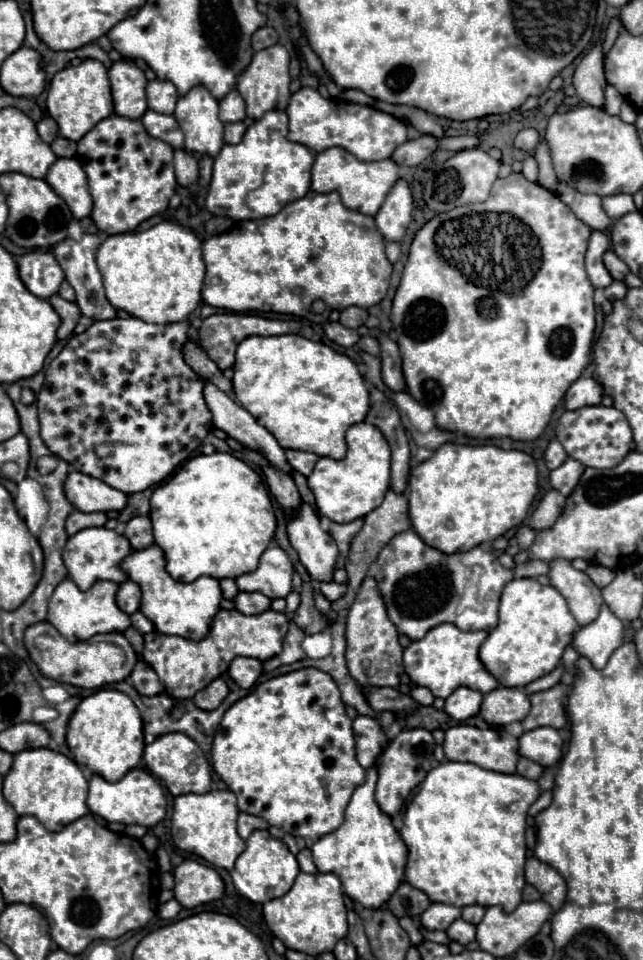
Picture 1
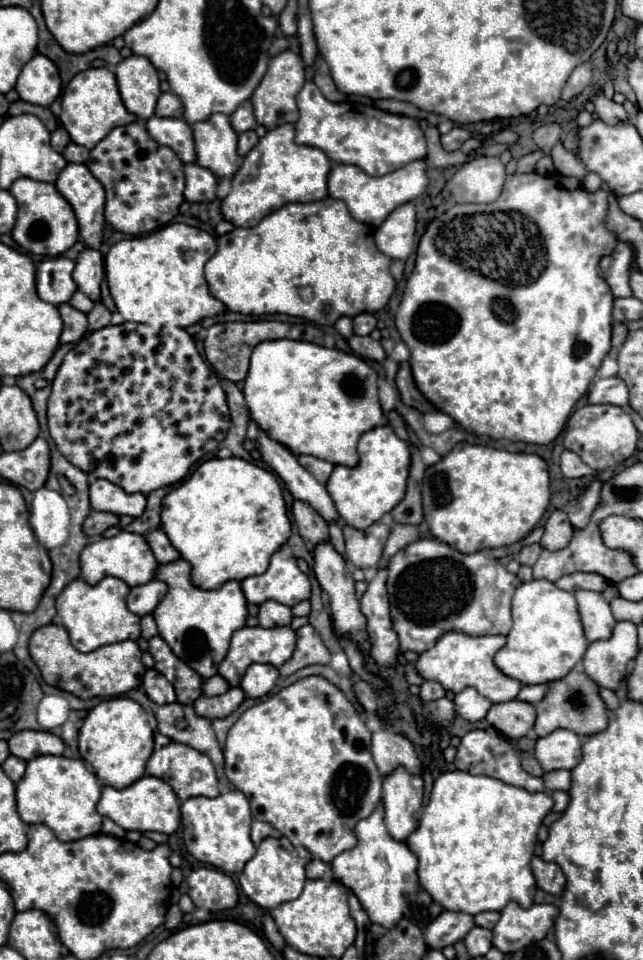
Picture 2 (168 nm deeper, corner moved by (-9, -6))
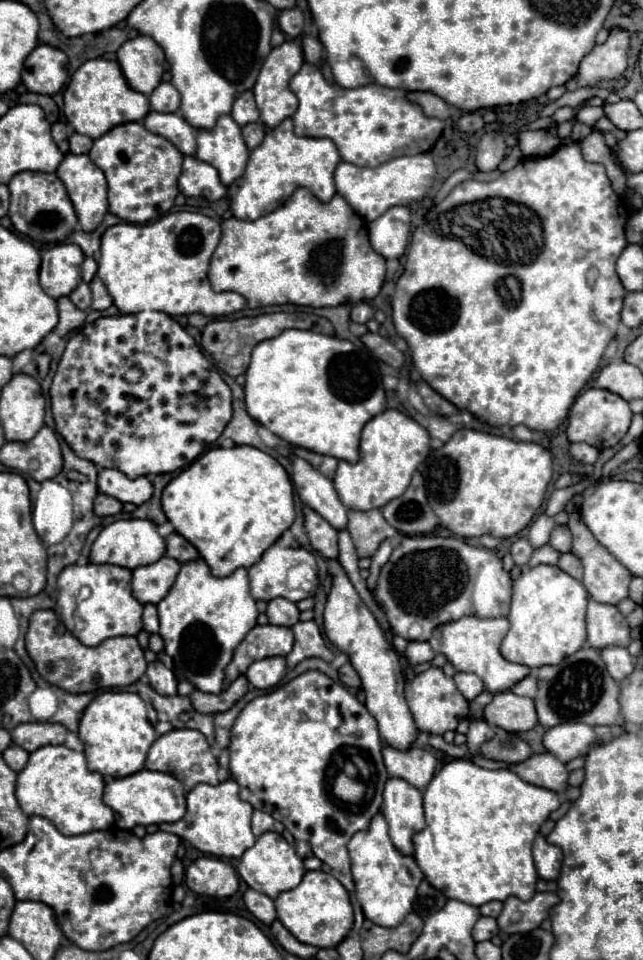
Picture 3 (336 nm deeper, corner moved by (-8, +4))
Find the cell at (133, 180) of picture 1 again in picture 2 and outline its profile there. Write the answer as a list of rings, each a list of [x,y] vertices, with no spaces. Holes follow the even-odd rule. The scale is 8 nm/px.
[[[134,121],[122,127],[112,129],[92,151],[88,159],[88,169],[106,189],[106,223],[124,235],[144,235],[168,225],[176,215],[178,207],[184,201],[184,163],[176,157],[170,147],[158,145],[146,131],[144,123]]]

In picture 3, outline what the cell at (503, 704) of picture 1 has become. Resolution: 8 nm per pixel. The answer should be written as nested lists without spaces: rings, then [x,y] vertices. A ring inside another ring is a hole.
[[[511,691],[499,693],[485,707],[485,721],[501,727],[507,733],[525,733],[537,725],[533,699],[519,697]]]

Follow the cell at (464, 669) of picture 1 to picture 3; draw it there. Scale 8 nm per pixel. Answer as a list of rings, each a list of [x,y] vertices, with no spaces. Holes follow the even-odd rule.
[[[471,615],[471,617],[461,617],[457,621],[435,627],[429,643],[435,649],[435,653],[443,653],[447,657],[447,661],[453,663],[453,667],[457,671],[475,673],[477,677],[481,677],[481,681],[485,683],[485,689],[491,695],[495,695],[495,693],[509,691],[513,685],[517,685],[521,679],[525,679],[531,673],[531,669],[527,665],[511,663],[501,655],[499,645],[503,641],[507,629],[509,629],[507,617],[485,619],[485,617]]]

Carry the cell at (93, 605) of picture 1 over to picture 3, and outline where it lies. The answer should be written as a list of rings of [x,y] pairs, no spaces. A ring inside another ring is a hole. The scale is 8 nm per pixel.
[[[69,565],[61,571],[57,585],[83,585],[77,595],[77,607],[73,613],[59,611],[65,627],[89,647],[99,645],[101,641],[117,635],[137,635],[143,629],[141,613],[143,605],[131,595],[131,571],[117,565]]]

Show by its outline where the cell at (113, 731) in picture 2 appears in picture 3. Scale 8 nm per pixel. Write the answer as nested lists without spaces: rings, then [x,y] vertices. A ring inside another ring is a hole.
[[[105,691],[97,695],[83,711],[79,723],[79,739],[85,747],[87,767],[107,777],[127,777],[141,771],[149,747],[157,739],[154,729],[156,723],[156,711],[137,693]]]

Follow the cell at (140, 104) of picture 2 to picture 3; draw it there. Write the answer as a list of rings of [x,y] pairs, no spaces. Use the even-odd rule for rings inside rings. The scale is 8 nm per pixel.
[[[151,37],[127,39],[117,51],[117,61],[133,89],[149,95],[161,83],[165,53]]]

